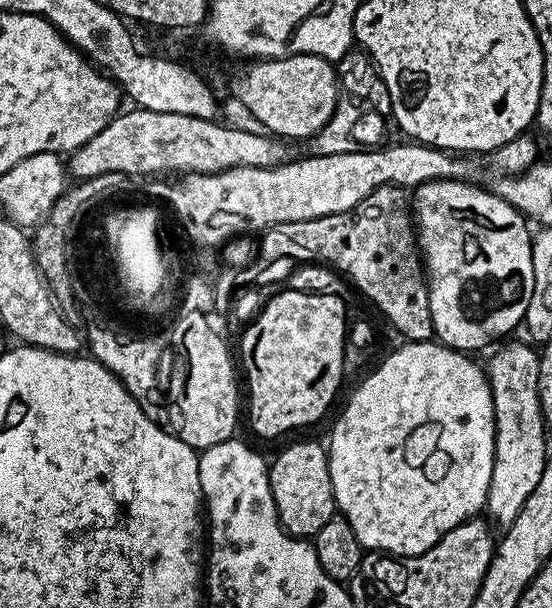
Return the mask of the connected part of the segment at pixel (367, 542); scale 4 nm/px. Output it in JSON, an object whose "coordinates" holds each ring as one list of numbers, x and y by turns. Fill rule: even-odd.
{"coordinates":[[437,340,428,342,407,341,406,346,394,350,358,387,354,395,346,402,342,415,334,422,330,430,328,453,330,455,330,475,332,476,332,492,337,513,352,524,352,532,356,532,356,540,370,552,385,552,390,556,413,556,422,554,432,548,452,528,461,522,481,515,486,505,488,484,492,480,492,464,494,463,494,405,490,380,485,369,473,362,469,353,453,350,451,346,443,346]]}

